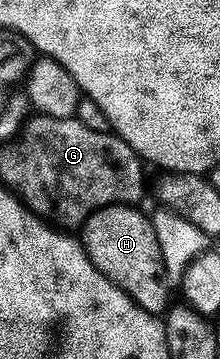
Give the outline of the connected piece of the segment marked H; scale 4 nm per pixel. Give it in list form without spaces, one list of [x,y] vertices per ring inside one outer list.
[[[104,206],[85,220],[82,233],[82,245],[88,253],[88,259],[113,282],[122,292],[126,292],[146,312],[163,315],[170,306],[168,300],[168,282],[162,248],[158,248],[158,236],[154,236],[151,217],[147,213],[131,206]]]

